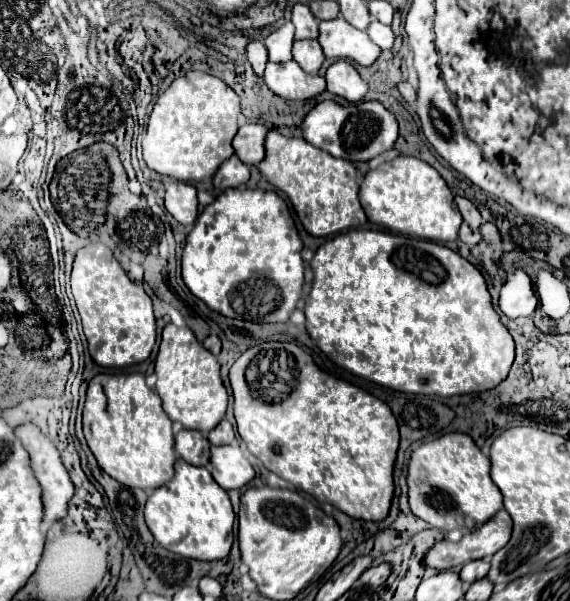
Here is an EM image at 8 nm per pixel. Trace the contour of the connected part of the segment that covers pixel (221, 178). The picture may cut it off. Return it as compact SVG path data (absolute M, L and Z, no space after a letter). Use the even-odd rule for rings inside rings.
M234 154L232 158L228 158L228 162L224 162L216 176L214 176L214 186L216 188L240 188L250 180L250 168Z

